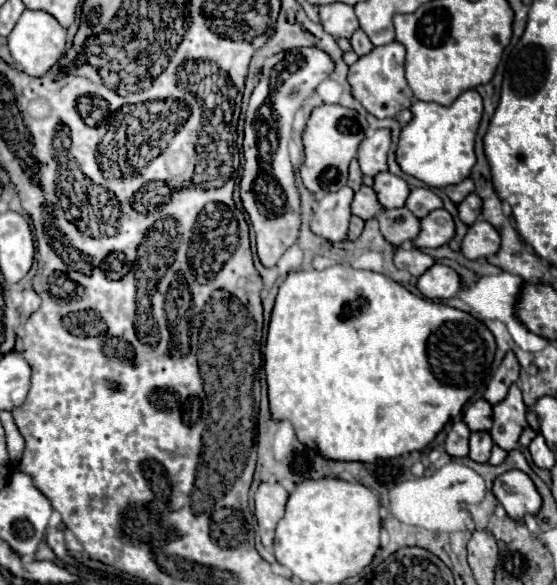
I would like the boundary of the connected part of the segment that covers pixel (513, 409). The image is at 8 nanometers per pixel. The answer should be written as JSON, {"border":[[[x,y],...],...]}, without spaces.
{"border":[[[517,384],[509,388],[509,394],[503,402],[493,406],[493,428],[491,436],[499,448],[511,452],[519,444],[519,436],[527,426],[525,420],[525,404],[521,398],[521,390]]]}

